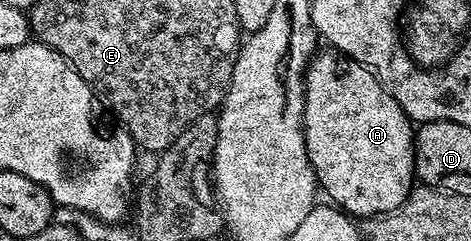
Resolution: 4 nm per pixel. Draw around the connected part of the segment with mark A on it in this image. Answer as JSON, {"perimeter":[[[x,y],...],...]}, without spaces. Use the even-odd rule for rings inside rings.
{"perimeter":[[[323,48],[307,65],[303,92],[303,135],[309,152],[309,164],[315,173],[318,189],[328,194],[330,201],[344,214],[356,219],[384,214],[410,196],[416,185],[415,130],[407,113],[389,96],[389,92],[360,62],[334,48]]]}

